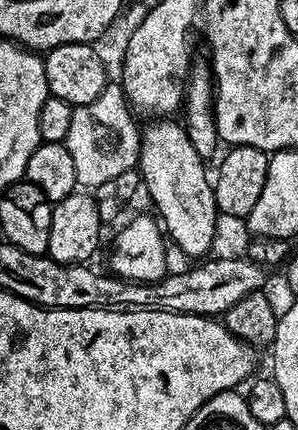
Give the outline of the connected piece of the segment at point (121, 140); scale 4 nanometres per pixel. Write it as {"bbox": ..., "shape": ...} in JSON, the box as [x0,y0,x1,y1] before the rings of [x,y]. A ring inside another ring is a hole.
{"bbox":[65,82,141,190],"shape":[[[119,82],[108,83],[107,88],[101,90],[97,98],[93,98],[93,102],[73,107],[73,119],[65,143],[77,170],[77,185],[94,190],[101,186],[101,182],[109,182],[109,178],[117,178],[117,174],[125,174],[138,165],[141,128],[140,125],[135,125],[135,120],[137,121],[136,113],[127,103],[127,95],[123,93],[122,83]]]}

